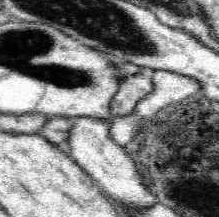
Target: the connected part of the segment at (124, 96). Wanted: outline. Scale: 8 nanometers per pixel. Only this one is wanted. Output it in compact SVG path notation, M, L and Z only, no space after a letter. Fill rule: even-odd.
M152 70L139 72L130 77L119 76L119 90L111 100L114 116L127 116L135 112L139 100L153 92Z

